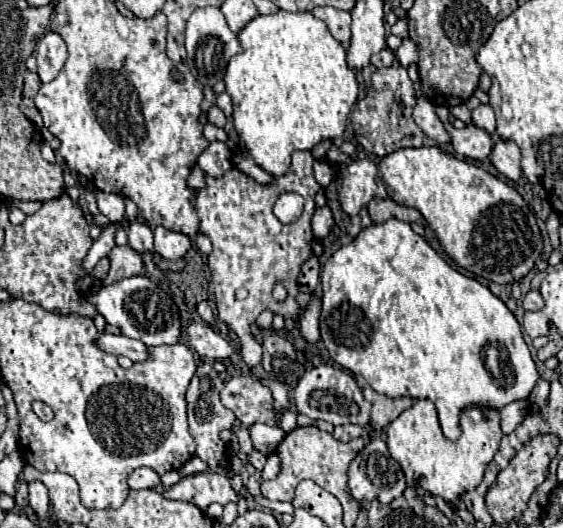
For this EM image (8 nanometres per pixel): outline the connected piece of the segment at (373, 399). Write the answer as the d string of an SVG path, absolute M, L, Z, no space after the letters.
M369 385L363 389L365 399L373 405L371 407L371 425L373 427L387 427L393 419L399 417L401 411L405 411L407 407L411 407L414 400L411 397L399 397L399 399L391 399L387 395L381 395L377 391L373 391Z

